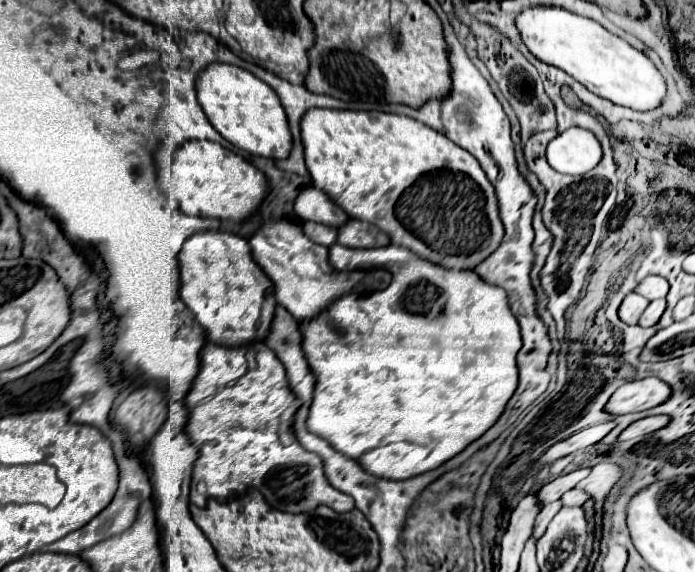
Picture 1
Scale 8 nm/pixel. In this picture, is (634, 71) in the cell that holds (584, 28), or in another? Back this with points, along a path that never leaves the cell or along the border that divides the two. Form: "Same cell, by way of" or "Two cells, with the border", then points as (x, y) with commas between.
Same cell, by way of (608, 51)

